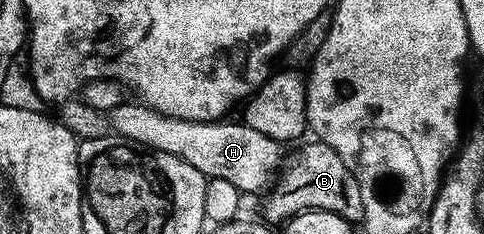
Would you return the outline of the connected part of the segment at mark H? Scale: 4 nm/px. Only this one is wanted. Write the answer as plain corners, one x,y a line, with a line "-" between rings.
126,100
119,107
115,107
107,114
112,132
118,137
125,137
128,141
138,141
155,151
167,151
167,155
175,155
183,159
183,163
191,163
195,171
199,171
205,178
223,179
233,183
241,195
247,193
264,194
274,184
279,170
287,156
282,142
274,137
263,135
263,131
255,131
255,127
245,124
244,120
218,119
216,121
192,121
182,117
172,117
161,113
157,109
142,103
140,100

